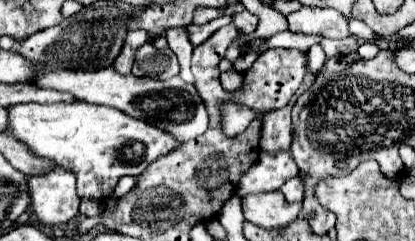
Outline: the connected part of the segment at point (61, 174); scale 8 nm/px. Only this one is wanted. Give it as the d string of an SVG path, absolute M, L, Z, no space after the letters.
M55 167L43 175L31 175L29 185L29 209L47 225L59 225L71 221L79 213L79 199L75 193L75 179L71 171Z

